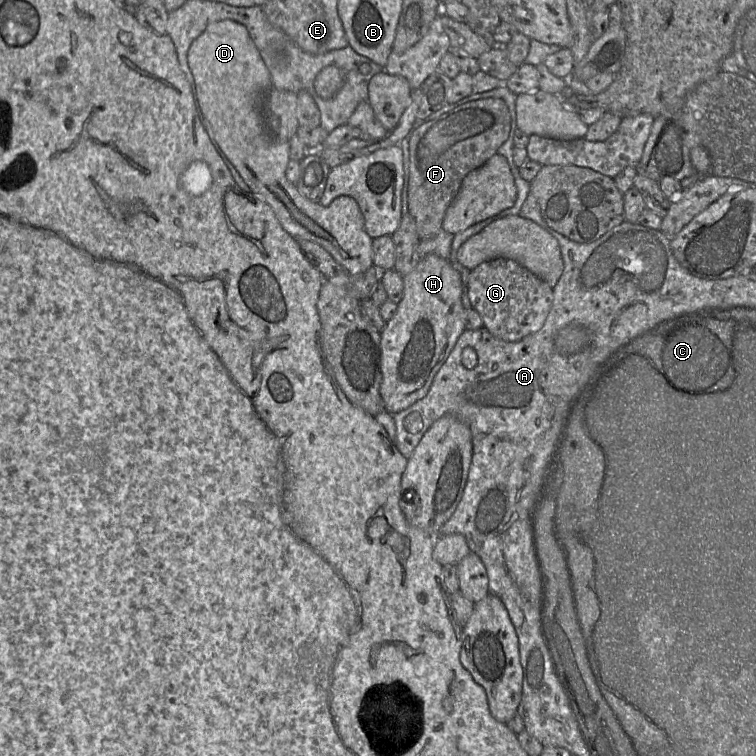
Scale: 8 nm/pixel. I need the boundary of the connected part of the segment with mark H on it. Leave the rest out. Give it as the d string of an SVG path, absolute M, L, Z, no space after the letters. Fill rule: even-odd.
M435 254L421 257L416 267L403 277L403 283L403 297L397 304L397 312L386 322L380 333L382 373L380 395L386 412L392 415L407 409L427 395L435 375L460 335L466 330L465 308L462 303L463 284L459 272L452 267L449 259L443 259Z

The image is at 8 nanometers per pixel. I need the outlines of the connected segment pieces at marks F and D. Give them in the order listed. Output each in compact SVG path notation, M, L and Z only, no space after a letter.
M487 98L464 103L434 119L426 118L417 127L409 142L408 211L414 219L421 240L433 238L442 228L448 207L460 190L465 176L481 167L495 155L507 140L511 116L507 104L500 98Z
M221 20L209 24L204 32L198 36L190 45L188 51L188 65L194 77L195 85L193 96L197 106L198 115L200 117L201 123L206 130L212 144L216 150L220 153L221 156L225 155L226 158L231 162L235 167L238 173L241 175L246 184L250 187L251 193L260 197L265 201L275 213L278 221L282 225L283 229L289 233L296 240L309 240L315 242L323 247L335 261L340 264L349 275L357 275L365 272L367 269L373 266L373 253L372 253L372 238L367 234L364 227L364 217L359 208L358 203L351 196L341 195L335 198L330 205L323 206L319 202L313 202L303 196L297 189L296 185L289 182L285 176L285 171L287 165L290 161L289 150L290 145L289 141L279 142L277 141L268 131L264 122L263 117L261 116L261 98L264 93L272 87L271 74L263 61L259 50L257 49L255 43L251 39L247 28L234 20Z

